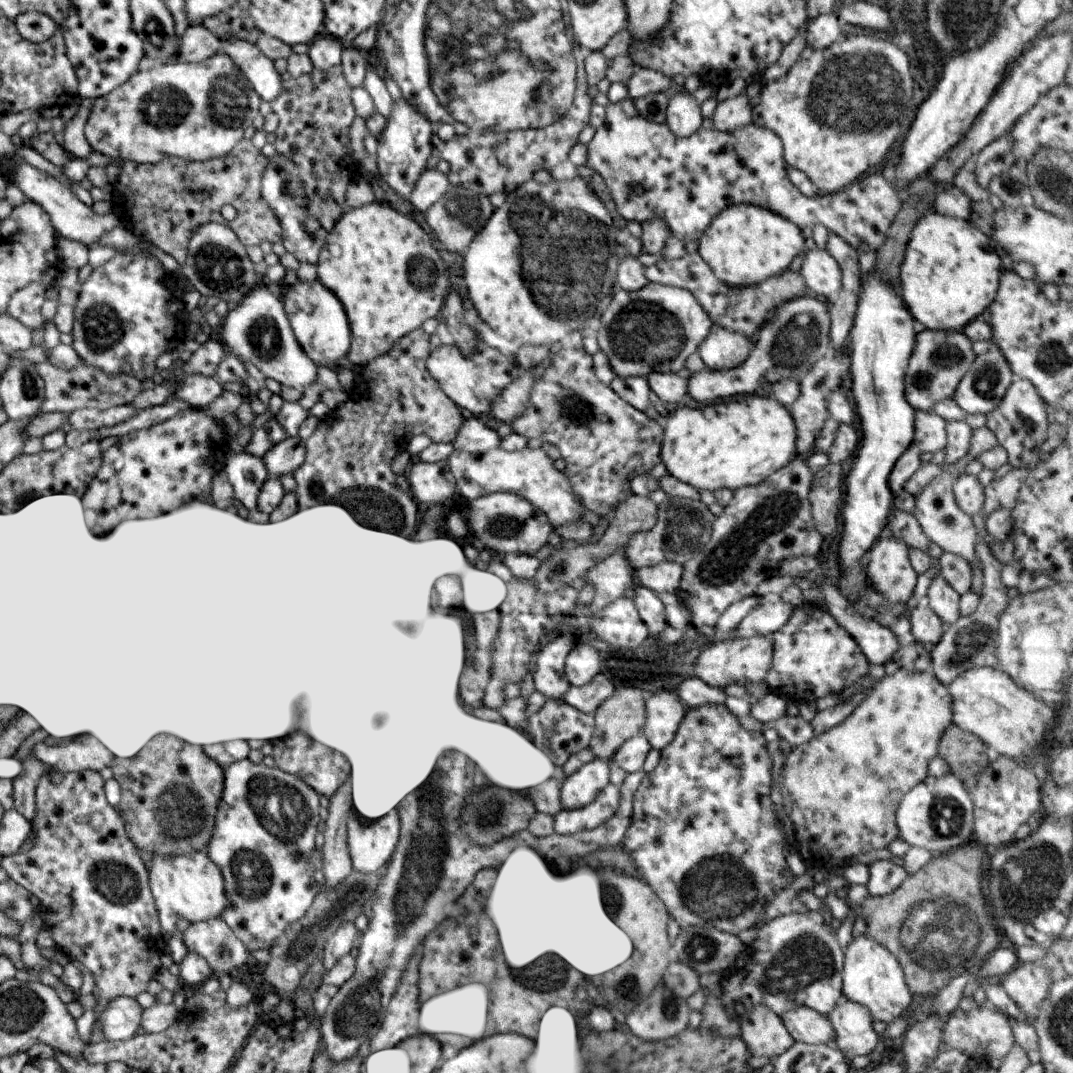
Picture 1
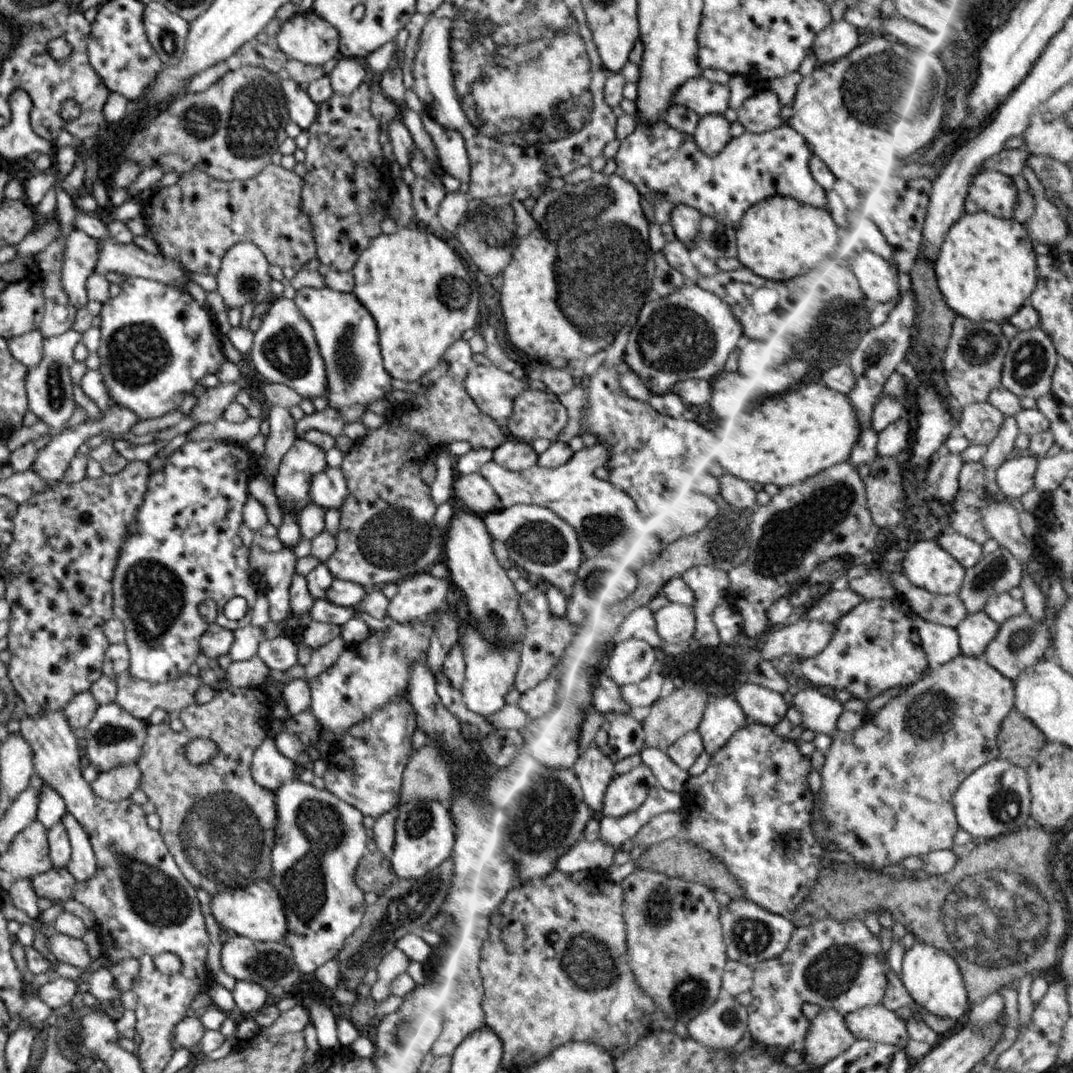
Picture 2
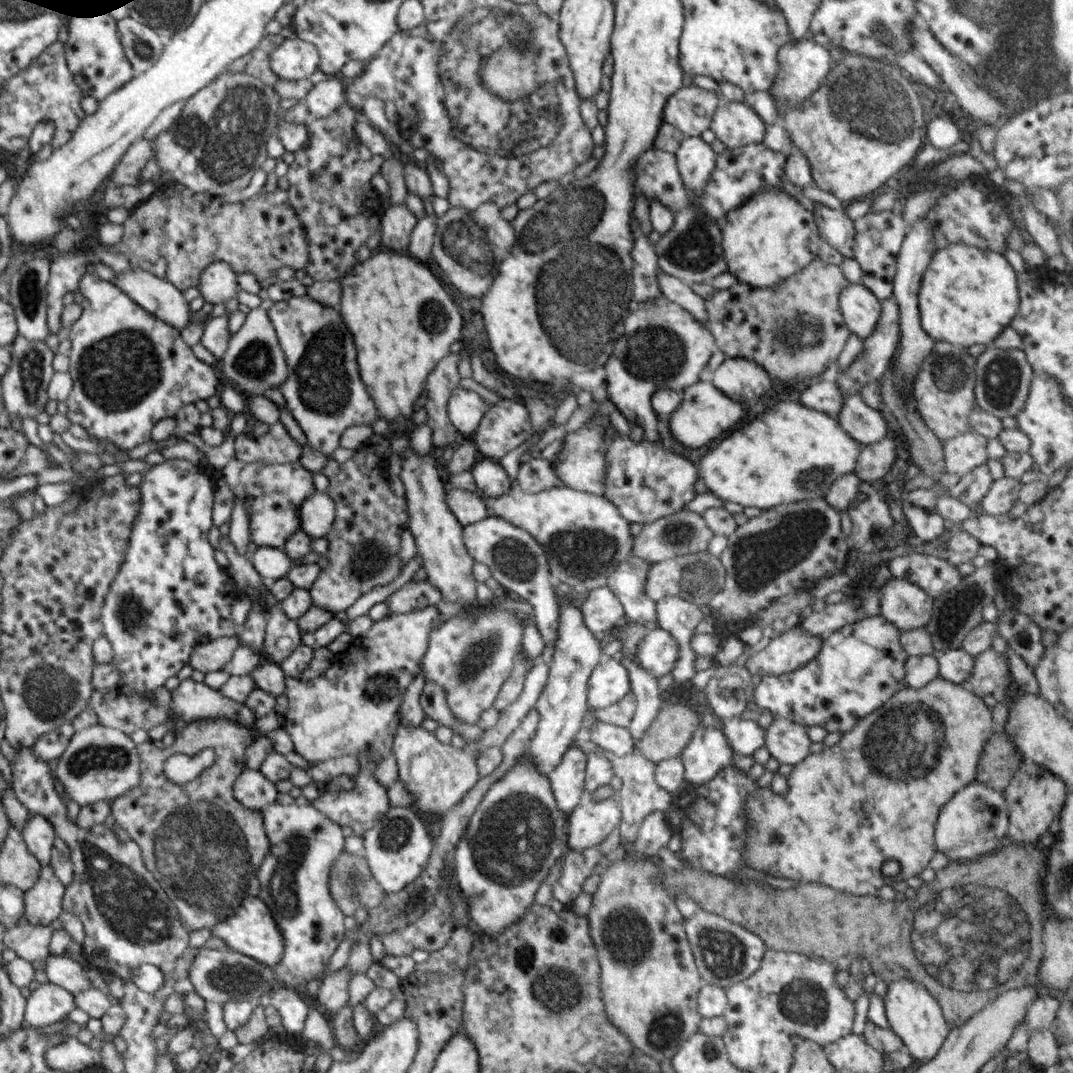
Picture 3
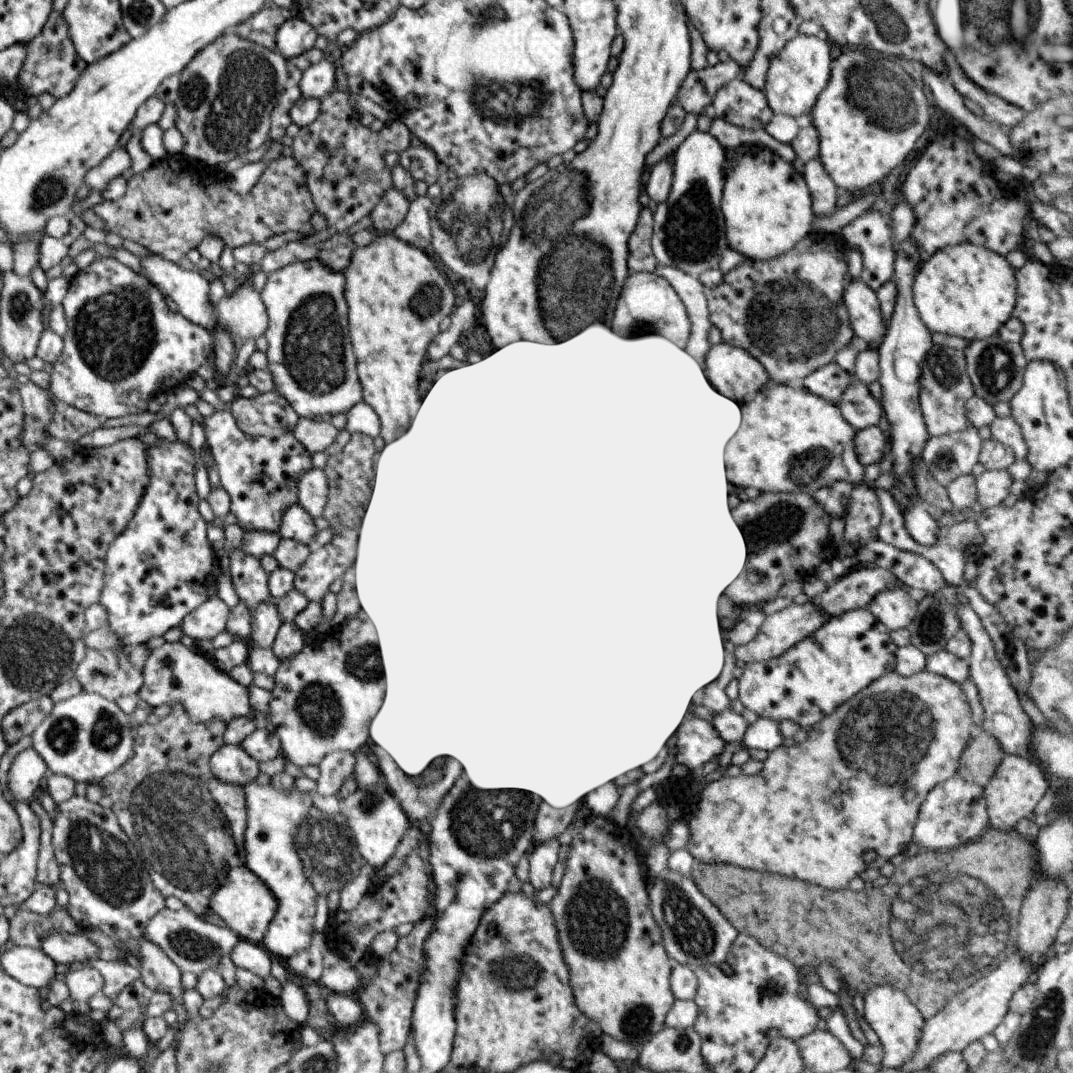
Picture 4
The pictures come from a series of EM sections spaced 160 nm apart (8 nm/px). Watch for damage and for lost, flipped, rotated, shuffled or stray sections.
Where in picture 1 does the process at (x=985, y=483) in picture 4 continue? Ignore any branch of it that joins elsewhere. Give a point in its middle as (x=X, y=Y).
(x=970, y=496)

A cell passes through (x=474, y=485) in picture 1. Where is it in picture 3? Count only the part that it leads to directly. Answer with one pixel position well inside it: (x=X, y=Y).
(x=586, y=539)

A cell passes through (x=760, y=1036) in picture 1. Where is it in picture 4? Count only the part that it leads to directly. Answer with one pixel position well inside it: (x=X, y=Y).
(x=782, y=1062)

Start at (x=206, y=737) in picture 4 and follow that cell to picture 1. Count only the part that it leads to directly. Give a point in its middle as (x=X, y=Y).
(x=171, y=790)

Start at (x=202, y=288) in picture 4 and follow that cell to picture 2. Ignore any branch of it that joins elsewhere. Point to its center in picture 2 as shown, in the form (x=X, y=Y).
(x=132, y=262)

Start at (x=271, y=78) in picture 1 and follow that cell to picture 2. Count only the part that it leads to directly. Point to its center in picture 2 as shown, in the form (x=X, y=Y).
(x=303, y=110)

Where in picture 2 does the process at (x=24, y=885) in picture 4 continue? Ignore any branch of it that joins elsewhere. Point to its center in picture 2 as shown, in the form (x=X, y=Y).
(x=59, y=886)

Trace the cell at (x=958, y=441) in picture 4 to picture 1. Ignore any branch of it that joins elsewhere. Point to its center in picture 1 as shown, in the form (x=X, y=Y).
(x=931, y=435)

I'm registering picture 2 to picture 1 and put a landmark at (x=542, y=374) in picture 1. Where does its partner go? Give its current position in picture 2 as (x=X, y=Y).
(x=574, y=383)

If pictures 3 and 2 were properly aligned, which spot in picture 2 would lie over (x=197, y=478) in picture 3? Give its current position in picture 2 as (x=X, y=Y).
(x=220, y=463)

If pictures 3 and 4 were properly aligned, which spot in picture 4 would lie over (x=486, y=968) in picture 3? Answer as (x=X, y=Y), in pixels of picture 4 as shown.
(x=458, y=943)

